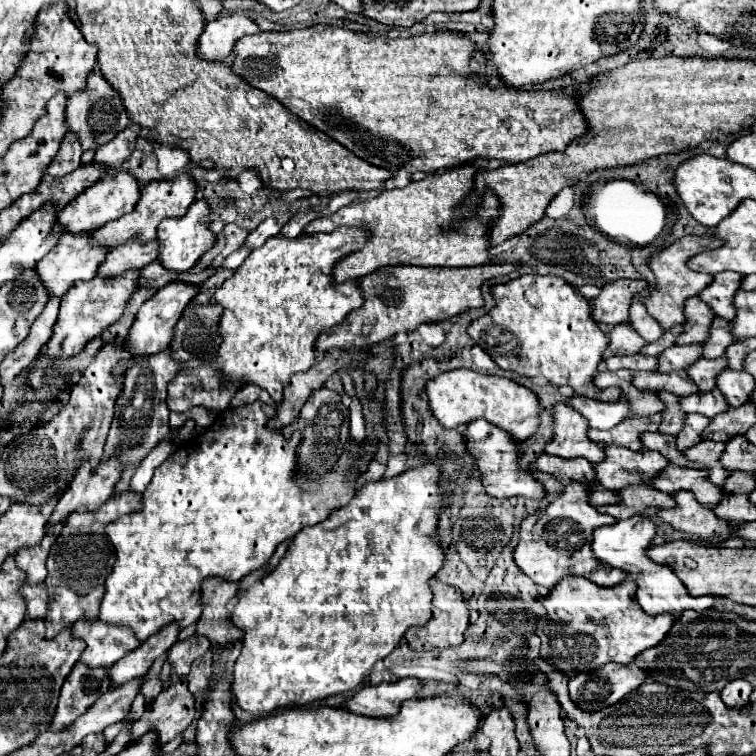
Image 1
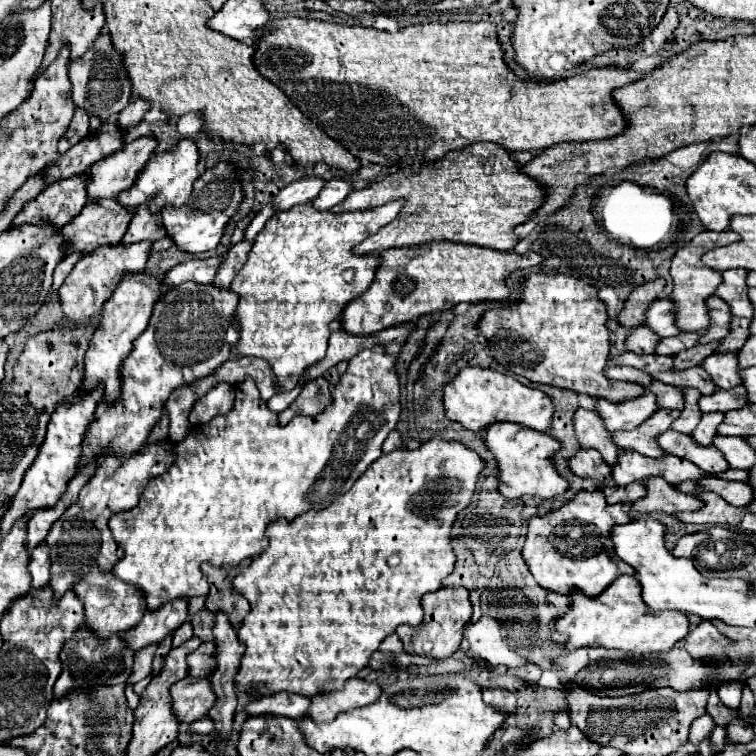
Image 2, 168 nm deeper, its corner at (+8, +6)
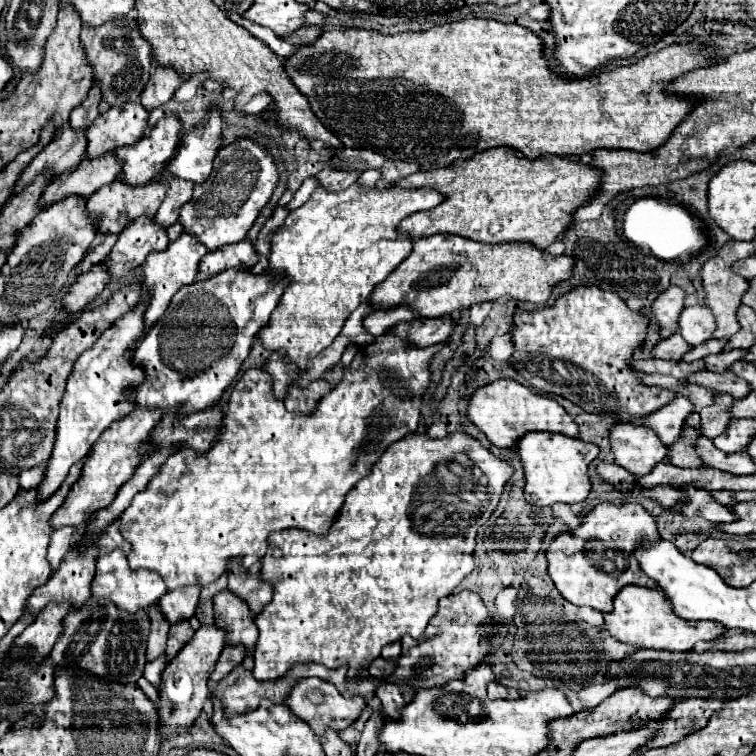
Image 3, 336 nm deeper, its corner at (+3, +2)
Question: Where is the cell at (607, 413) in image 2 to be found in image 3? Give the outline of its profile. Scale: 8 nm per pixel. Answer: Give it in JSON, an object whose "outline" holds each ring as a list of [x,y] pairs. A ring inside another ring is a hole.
{"outline":[[[678,396],[674,404],[668,404],[666,408],[660,408],[660,412],[654,412],[654,416],[646,416],[644,426],[652,428],[664,444],[676,444],[682,436],[686,418],[694,412],[692,402],[686,396]]]}

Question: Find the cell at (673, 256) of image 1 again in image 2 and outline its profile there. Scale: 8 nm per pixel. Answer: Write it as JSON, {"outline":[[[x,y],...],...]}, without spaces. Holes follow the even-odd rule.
{"outline":[[[703,230],[699,232],[689,244],[685,244],[683,248],[679,248],[673,258],[671,258],[671,268],[669,274],[673,278],[673,292],[671,292],[671,302],[675,306],[675,324],[679,330],[705,330],[709,326],[709,316],[707,316],[707,306],[705,300],[707,296],[711,296],[715,292],[715,288],[721,284],[721,274],[703,266],[701,264],[701,256],[707,250],[713,250],[717,246],[725,246],[739,240],[735,232],[731,230],[723,230],[723,232],[711,232],[711,230]]]}

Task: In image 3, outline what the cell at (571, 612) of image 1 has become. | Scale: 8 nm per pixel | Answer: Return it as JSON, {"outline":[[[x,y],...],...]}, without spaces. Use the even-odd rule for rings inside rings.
{"outline":[[[626,586],[618,592],[614,600],[614,612],[604,614],[604,630],[610,632],[612,638],[626,644],[638,644],[642,648],[654,650],[670,650],[670,652],[688,652],[694,650],[696,642],[716,640],[724,634],[724,626],[720,622],[688,622],[674,614],[670,600],[662,590],[642,588],[642,586]]]}

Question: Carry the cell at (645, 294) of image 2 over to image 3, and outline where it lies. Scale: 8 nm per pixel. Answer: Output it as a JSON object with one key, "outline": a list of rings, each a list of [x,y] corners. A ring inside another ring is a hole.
{"outline":[[[670,286],[666,292],[662,292],[652,310],[660,322],[660,336],[668,338],[674,332],[678,332],[678,318],[684,310],[684,290],[678,286]]]}

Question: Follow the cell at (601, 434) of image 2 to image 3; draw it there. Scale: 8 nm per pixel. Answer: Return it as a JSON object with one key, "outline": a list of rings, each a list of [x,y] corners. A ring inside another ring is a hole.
{"outline":[[[616,424],[610,430],[610,442],[616,464],[638,478],[648,474],[656,464],[668,462],[668,446],[646,426]]]}

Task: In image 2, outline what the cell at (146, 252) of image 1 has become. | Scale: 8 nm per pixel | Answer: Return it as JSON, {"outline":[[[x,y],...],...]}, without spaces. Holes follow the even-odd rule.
{"outline":[[[137,208],[121,244],[135,244],[141,240],[161,240],[165,236],[165,228],[161,228],[161,216],[153,216],[151,212],[147,212],[147,208]]]}

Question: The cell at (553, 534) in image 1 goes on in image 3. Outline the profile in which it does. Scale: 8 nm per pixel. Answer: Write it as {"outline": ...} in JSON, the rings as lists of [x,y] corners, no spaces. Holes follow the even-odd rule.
{"outline":[[[602,502],[584,518],[584,524],[580,524],[574,534],[566,532],[552,540],[550,550],[546,552],[550,578],[568,602],[576,606],[590,606],[600,612],[612,612],[612,600],[624,586],[658,586],[640,570],[640,564],[634,558],[634,550],[644,540],[658,542],[660,534],[656,520],[642,504]]]}

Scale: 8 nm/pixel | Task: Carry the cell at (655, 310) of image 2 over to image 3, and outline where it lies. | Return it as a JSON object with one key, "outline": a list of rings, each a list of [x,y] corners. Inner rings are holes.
{"outline":[[[692,306],[684,308],[680,316],[680,334],[682,338],[692,344],[700,346],[712,338],[712,332],[716,328],[716,318],[708,306]]]}

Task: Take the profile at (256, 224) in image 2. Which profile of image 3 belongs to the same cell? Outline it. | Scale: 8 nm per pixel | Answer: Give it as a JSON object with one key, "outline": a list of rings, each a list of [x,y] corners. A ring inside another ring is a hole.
{"outline":[[[314,176],[314,178],[308,178],[308,180],[306,180],[298,190],[296,190],[296,194],[294,194],[292,202],[288,204],[288,208],[294,210],[294,208],[302,206],[302,204],[310,198],[310,194],[312,194],[316,188],[318,188],[318,180],[316,180],[316,176]]]}

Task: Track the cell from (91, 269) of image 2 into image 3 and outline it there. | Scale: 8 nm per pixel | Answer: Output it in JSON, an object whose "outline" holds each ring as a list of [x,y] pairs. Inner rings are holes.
{"outline":[[[140,216],[140,220],[134,220],[134,224],[126,226],[120,232],[106,268],[112,278],[126,278],[134,268],[146,262],[146,256],[150,252],[164,250],[168,242],[170,240],[166,228],[162,228],[154,218]]]}

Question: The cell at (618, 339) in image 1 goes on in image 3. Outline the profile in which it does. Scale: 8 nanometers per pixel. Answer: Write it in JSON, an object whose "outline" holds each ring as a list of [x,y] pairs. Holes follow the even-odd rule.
{"outline":[[[672,334],[652,350],[652,356],[664,358],[664,360],[682,360],[682,356],[686,354],[686,348],[692,348],[692,346],[680,334]]]}

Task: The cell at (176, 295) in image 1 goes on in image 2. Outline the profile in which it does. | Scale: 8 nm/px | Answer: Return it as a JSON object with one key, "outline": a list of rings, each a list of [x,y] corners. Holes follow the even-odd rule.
{"outline":[[[215,256],[215,258],[207,258],[207,260],[191,260],[191,262],[179,264],[163,276],[161,286],[167,292],[167,290],[171,290],[171,288],[175,288],[187,280],[193,280],[197,284],[211,284],[221,260],[223,260],[221,256]]]}

